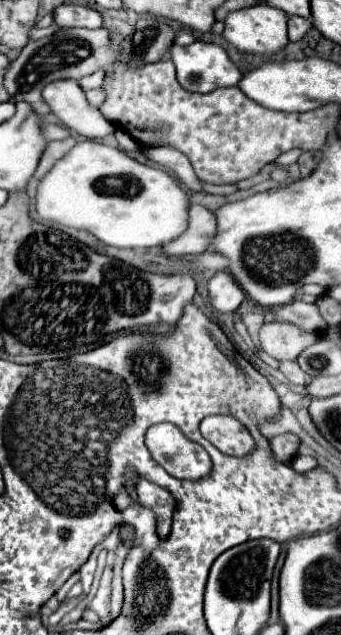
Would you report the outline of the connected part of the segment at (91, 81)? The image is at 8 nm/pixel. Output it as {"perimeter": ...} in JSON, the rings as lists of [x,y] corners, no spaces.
{"perimeter":[[[100,69],[100,71],[84,77],[84,79],[78,81],[78,83],[80,83],[80,87],[82,87],[84,91],[90,91],[90,89],[98,89],[98,87],[102,85],[102,79],[104,79],[104,71]]]}

